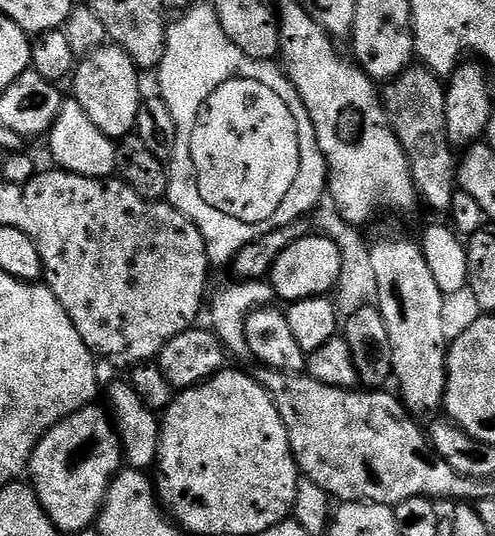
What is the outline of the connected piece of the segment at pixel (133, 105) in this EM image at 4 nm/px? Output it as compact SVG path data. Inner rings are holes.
M107 44L85 55L77 63L72 75L74 82L73 101L88 112L88 120L100 128L110 138L121 140L133 135L136 130L136 116L144 101L142 86L138 83L140 71L134 62L121 48L113 44Z

